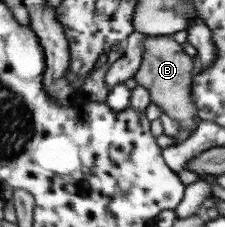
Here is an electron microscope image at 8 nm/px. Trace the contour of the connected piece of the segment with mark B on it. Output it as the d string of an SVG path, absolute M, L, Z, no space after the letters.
M150 35L143 39L142 45L144 46L142 65L135 73L134 80L149 90L153 103L173 121L177 120L181 128L187 128L189 132L194 133L193 118L199 118L199 107L195 105L192 86L196 75L191 74L195 66L195 57L186 54L181 43L177 42L172 35Z

